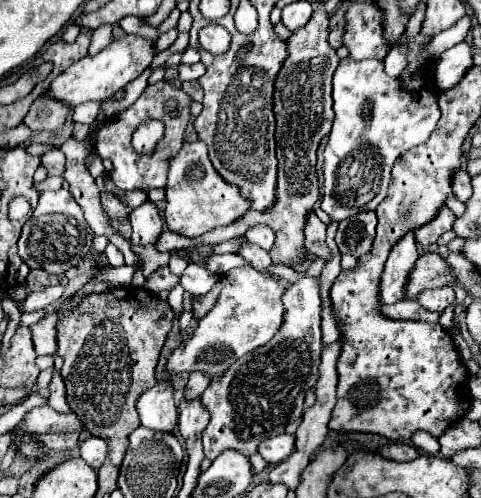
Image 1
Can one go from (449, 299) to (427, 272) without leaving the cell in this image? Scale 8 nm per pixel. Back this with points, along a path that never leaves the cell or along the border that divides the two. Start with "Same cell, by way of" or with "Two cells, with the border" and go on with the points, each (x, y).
Two cells, with the border (416, 300), (416, 298), (427, 289), (438, 289), (441, 287), (452, 286)

